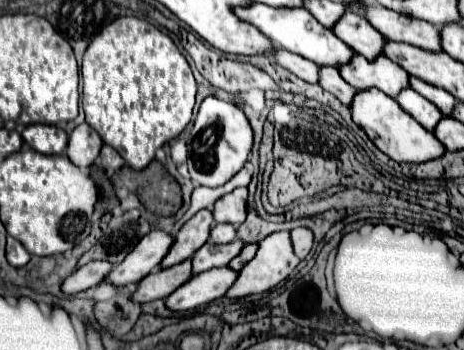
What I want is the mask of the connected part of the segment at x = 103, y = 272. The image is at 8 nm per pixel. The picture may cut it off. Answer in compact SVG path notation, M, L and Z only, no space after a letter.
M90 261L84 267L76 269L68 279L62 283L64 295L74 295L80 291L86 291L90 287L96 287L104 281L104 277L110 273L112 265L108 261Z

